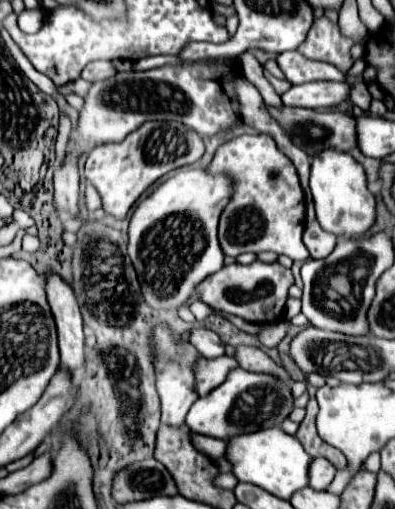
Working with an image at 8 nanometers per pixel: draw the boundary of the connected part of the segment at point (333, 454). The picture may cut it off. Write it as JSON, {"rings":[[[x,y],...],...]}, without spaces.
{"rings":[[[309,399],[309,403],[307,403],[307,415],[305,415],[305,419],[299,423],[299,429],[297,429],[295,437],[301,441],[303,449],[305,449],[309,455],[319,455],[319,457],[329,459],[329,461],[335,465],[337,471],[347,469],[347,459],[345,459],[345,455],[343,455],[339,449],[335,449],[335,447],[327,445],[325,441],[321,441],[321,437],[317,435],[315,415],[317,415],[317,401],[315,401],[315,399]]]}

